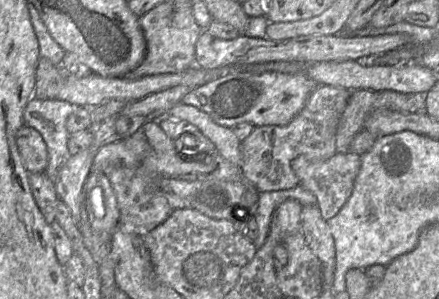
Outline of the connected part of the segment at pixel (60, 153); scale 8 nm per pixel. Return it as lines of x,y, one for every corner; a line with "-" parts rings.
32,97
23,112
24,125
37,130
46,144
48,164
45,172
53,182
71,156
66,121
77,107
63,100

